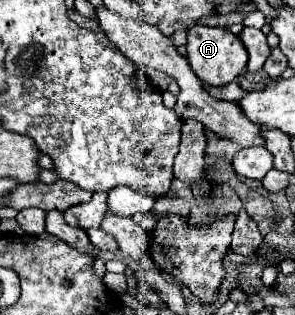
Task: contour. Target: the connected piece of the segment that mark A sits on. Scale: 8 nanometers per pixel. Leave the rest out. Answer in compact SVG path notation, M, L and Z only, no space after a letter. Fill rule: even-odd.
M195 25L187 29L187 61L193 69L193 73L209 83L209 85L225 85L231 83L235 77L239 77L245 71L247 65L247 49L243 47L241 39L235 37L225 27L207 27L207 25Z

